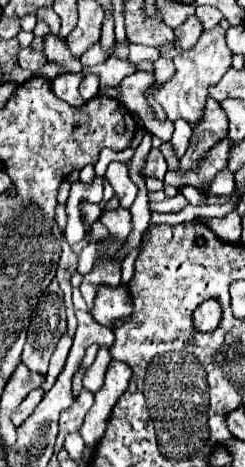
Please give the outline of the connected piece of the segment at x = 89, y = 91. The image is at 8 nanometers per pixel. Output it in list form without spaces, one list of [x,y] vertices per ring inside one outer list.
[[[89,75],[89,77],[83,77],[81,85],[79,85],[79,93],[83,95],[85,101],[97,97],[97,91],[99,91],[99,77],[97,75]]]

